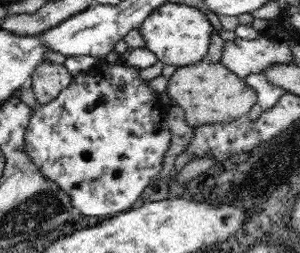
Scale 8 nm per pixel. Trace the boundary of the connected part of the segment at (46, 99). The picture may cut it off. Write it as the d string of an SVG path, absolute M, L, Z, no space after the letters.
M52 61L39 64L34 69L30 81L37 106L53 102L55 97L71 84L73 79L64 64Z

